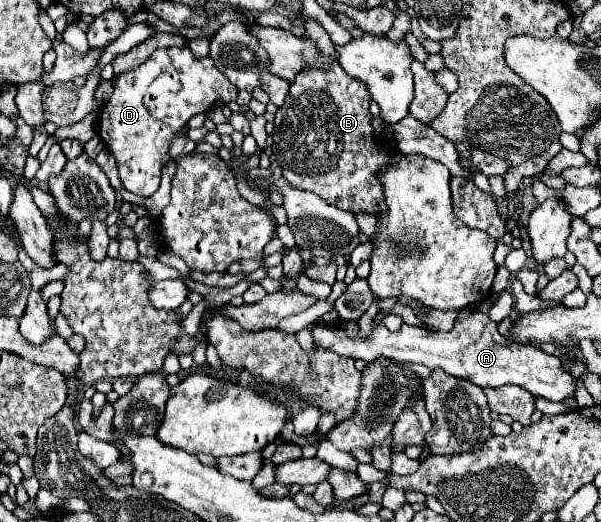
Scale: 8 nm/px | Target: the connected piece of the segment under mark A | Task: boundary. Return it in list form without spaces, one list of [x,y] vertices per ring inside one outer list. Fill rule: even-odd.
[[[475,311],[469,319],[455,323],[451,331],[437,331],[437,333],[429,333],[413,325],[403,325],[399,331],[391,333],[383,323],[379,327],[373,323],[373,331],[369,339],[363,339],[361,335],[357,339],[351,339],[343,331],[341,321],[335,323],[335,327],[337,329],[333,331],[329,325],[317,325],[313,329],[315,343],[325,349],[333,349],[339,355],[349,355],[353,359],[375,361],[385,357],[385,359],[395,359],[399,363],[423,363],[429,369],[441,367],[443,371],[467,379],[483,389],[519,385],[531,391],[533,395],[555,403],[575,397],[577,391],[577,379],[563,369],[557,357],[543,353],[535,345],[515,345],[513,341],[507,341],[507,337],[503,337],[497,331],[497,325],[489,319],[489,315],[481,311]]]

